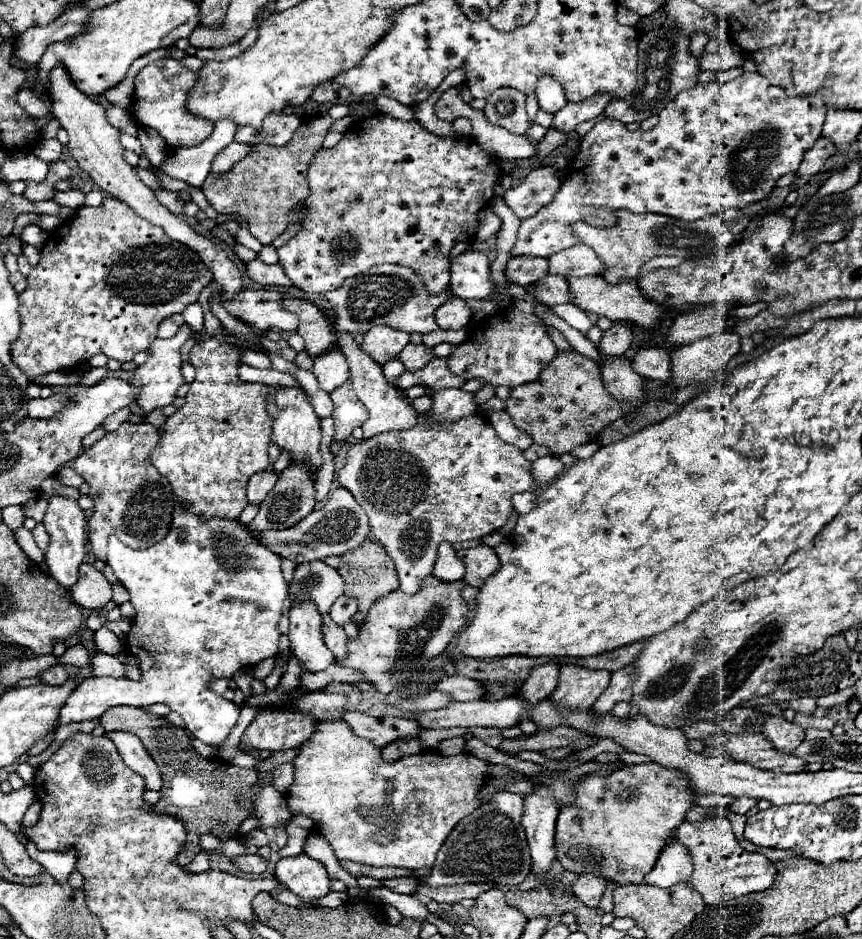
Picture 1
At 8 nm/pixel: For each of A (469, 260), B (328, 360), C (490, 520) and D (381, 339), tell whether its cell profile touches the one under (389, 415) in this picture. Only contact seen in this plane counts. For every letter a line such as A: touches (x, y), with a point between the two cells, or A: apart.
A: apart
B: touches (344, 357)
C: touches (394, 430)
D: touches (368, 354)

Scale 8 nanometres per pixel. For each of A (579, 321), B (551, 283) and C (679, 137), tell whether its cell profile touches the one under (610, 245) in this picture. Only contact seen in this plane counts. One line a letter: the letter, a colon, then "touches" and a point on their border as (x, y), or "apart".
A: apart
B: apart
C: touches (635, 213)

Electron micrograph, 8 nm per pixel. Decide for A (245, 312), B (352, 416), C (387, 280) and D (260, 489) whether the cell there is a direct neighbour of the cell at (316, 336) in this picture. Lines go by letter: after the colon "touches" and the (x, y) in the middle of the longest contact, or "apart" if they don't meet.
A: touches (290, 311)
B: apart
C: touches (333, 327)
D: apart

